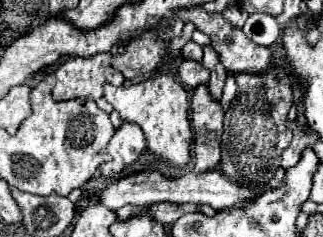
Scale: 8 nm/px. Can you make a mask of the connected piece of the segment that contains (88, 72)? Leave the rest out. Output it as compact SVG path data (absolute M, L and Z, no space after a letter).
M99 53L91 58L68 58L56 70L56 86L52 90L54 100L72 100L72 98L88 98L98 100L102 92L102 84L110 82L120 86L124 82L122 72L112 68L112 55Z

